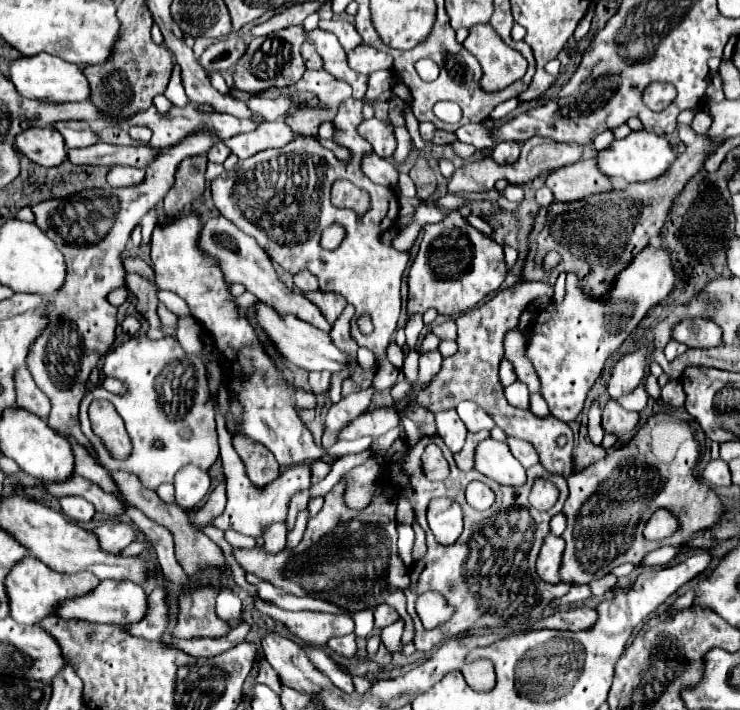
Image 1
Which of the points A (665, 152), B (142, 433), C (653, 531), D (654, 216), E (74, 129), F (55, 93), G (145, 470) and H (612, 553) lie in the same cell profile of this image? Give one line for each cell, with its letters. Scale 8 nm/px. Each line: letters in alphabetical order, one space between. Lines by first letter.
A
B G
C
D
E
F
H

